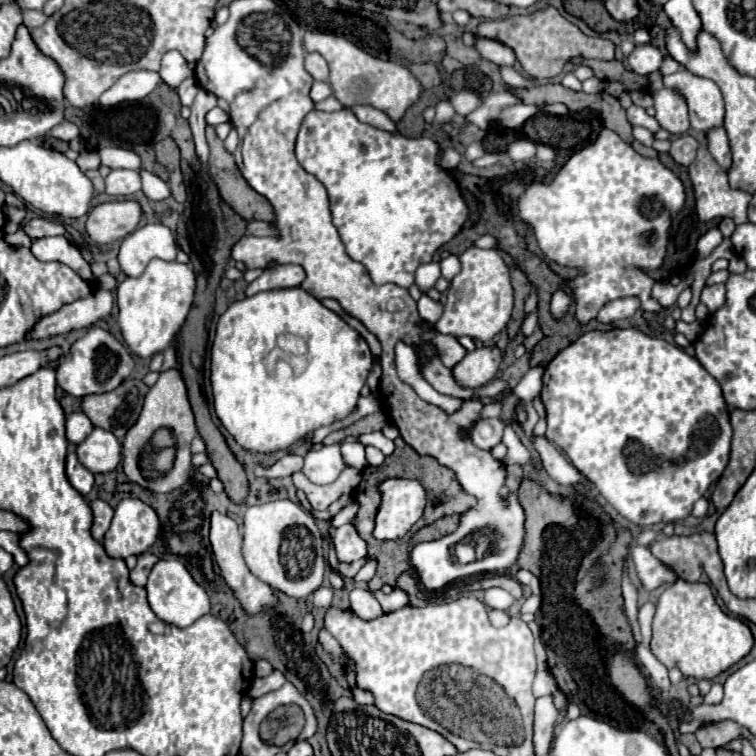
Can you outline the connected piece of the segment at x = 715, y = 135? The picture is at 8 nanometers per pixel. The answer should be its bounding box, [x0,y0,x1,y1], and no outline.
[706,129,732,171]

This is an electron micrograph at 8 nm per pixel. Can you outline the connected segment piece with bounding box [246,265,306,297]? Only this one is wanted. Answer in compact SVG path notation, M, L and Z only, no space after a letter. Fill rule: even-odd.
M278 265L274 269L266 269L256 281L252 281L246 287L246 297L252 297L260 291L270 291L270 289L300 287L304 277L306 277L306 273L300 265Z

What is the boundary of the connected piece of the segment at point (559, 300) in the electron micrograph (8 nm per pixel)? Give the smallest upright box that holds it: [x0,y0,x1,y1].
[552,289,570,317]

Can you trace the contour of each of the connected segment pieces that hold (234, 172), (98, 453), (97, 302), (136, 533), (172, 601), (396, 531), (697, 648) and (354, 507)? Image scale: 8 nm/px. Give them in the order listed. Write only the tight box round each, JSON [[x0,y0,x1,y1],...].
[[206,125,274,223],[76,429,120,473],[28,289,114,339],[102,499,160,559],[148,561,210,627],[376,478,424,539],[652,579,754,681],[332,503,358,527]]

